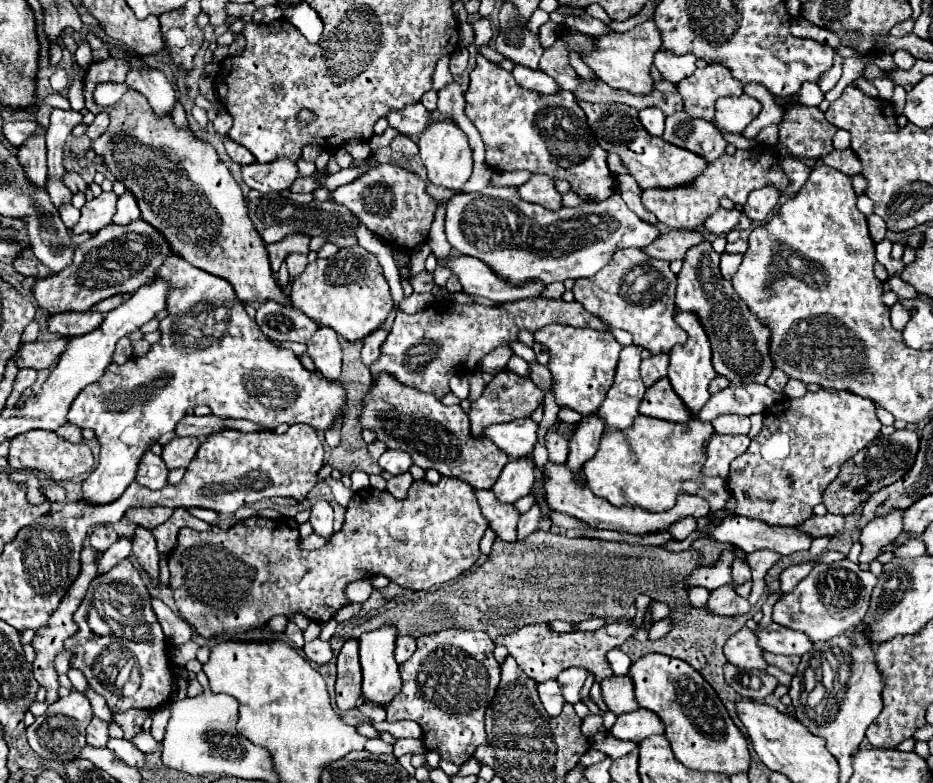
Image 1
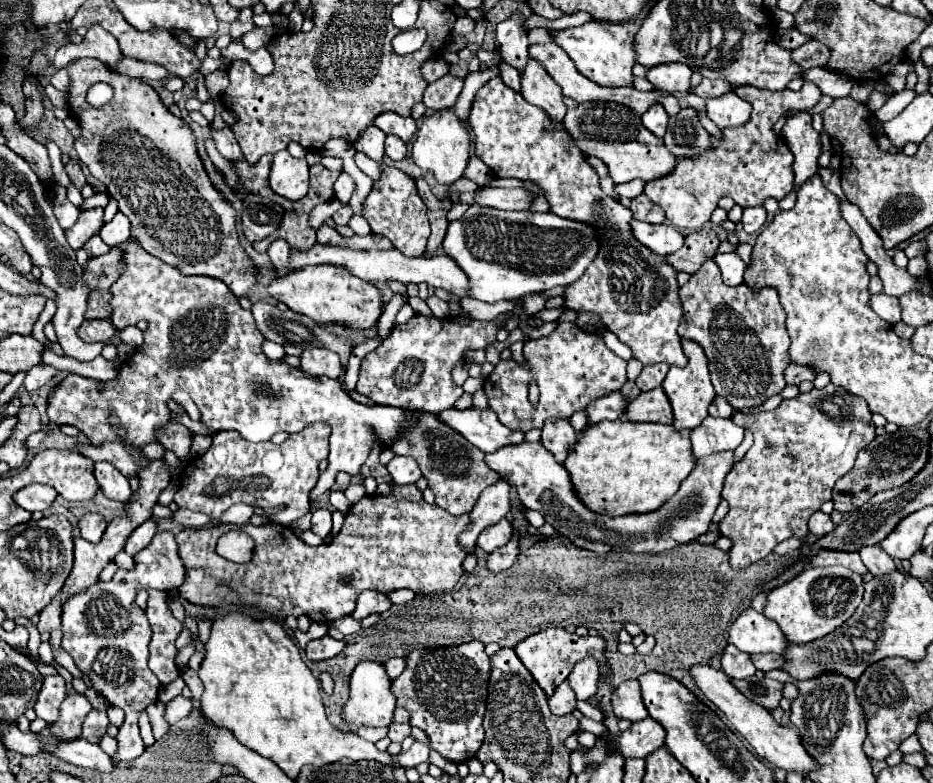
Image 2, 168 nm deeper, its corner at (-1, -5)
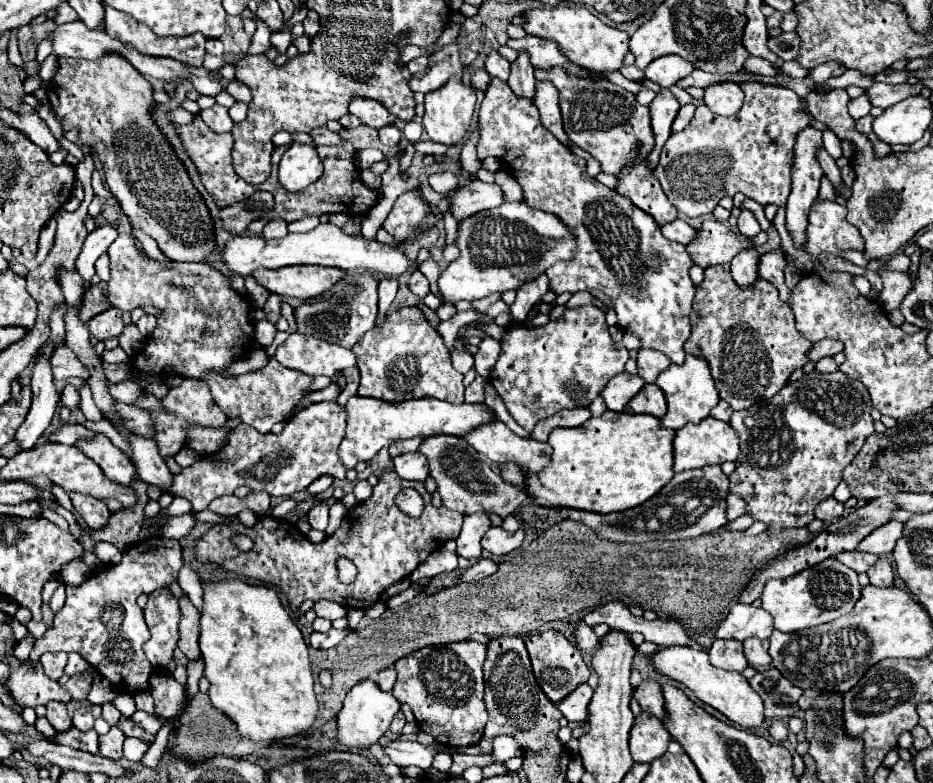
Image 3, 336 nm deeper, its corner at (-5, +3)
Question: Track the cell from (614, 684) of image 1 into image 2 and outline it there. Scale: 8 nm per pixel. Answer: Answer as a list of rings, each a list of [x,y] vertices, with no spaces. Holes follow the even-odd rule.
[[[635,679],[623,681],[611,695],[611,705],[613,713],[619,719],[629,719],[629,721],[641,721],[647,717],[647,709],[641,701],[641,689]]]

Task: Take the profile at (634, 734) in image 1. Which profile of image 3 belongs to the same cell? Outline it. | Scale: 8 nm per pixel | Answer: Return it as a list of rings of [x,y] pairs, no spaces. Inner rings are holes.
[[[641,713],[635,717],[633,729],[631,729],[631,755],[635,763],[653,763],[659,759],[667,745],[669,745],[669,731],[657,717],[649,717],[647,713]]]

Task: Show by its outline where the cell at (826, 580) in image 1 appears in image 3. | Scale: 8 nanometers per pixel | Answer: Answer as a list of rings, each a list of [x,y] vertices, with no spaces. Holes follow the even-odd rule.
[[[827,559],[793,577],[779,581],[769,579],[761,593],[761,601],[763,601],[761,607],[771,613],[775,629],[791,633],[821,623],[829,623],[835,621],[837,617],[847,615],[855,607],[859,597],[861,597],[861,585],[857,581],[857,573],[841,565],[837,559]]]

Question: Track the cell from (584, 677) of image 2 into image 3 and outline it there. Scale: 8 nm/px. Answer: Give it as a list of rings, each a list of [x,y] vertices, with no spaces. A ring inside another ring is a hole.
[[[583,621],[577,623],[577,629],[575,629],[573,635],[575,635],[577,647],[583,649],[583,651],[593,651],[593,649],[599,645],[599,639],[597,639],[597,635],[593,633],[593,629],[591,629],[587,623],[583,623]]]

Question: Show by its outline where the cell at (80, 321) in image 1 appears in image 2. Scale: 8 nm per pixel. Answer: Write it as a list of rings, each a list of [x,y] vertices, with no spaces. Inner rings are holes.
[[[101,319],[101,321],[83,321],[83,325],[77,329],[77,335],[85,341],[85,343],[97,343],[97,341],[105,341],[111,339],[115,335],[115,327],[109,319]]]

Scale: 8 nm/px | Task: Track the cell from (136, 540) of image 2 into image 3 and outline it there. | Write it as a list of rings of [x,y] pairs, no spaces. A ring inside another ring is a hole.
[[[175,497],[175,501],[167,507],[167,509],[163,509],[161,511],[161,515],[185,515],[185,513],[189,513],[191,511],[191,503],[189,503],[189,499],[185,499],[185,497]]]

